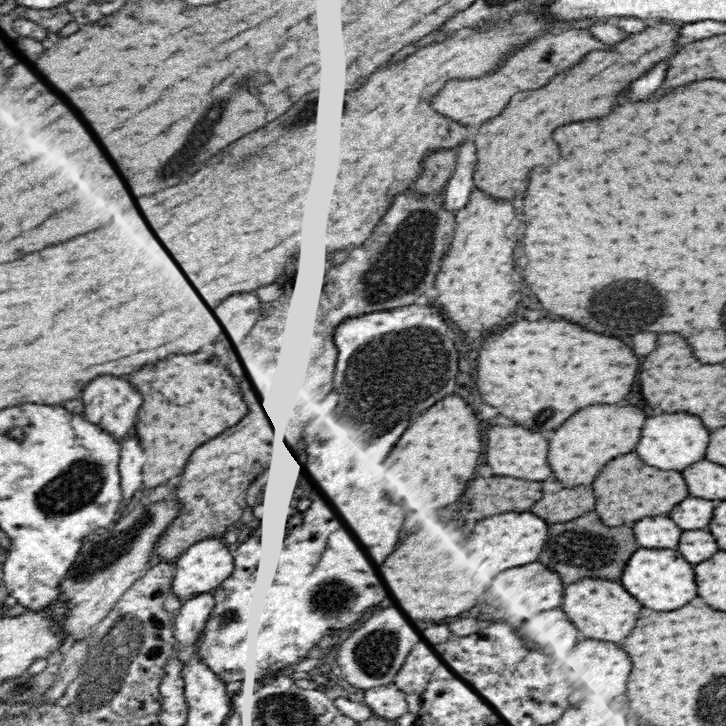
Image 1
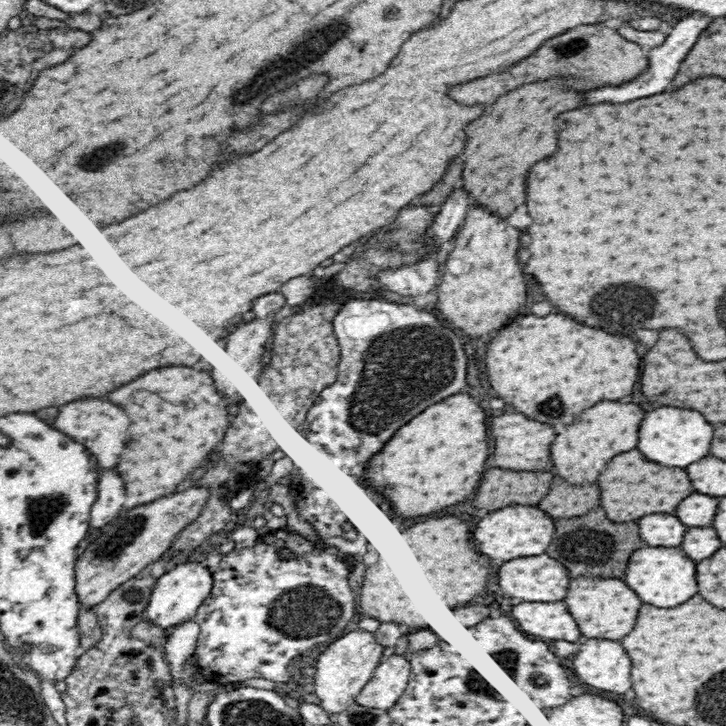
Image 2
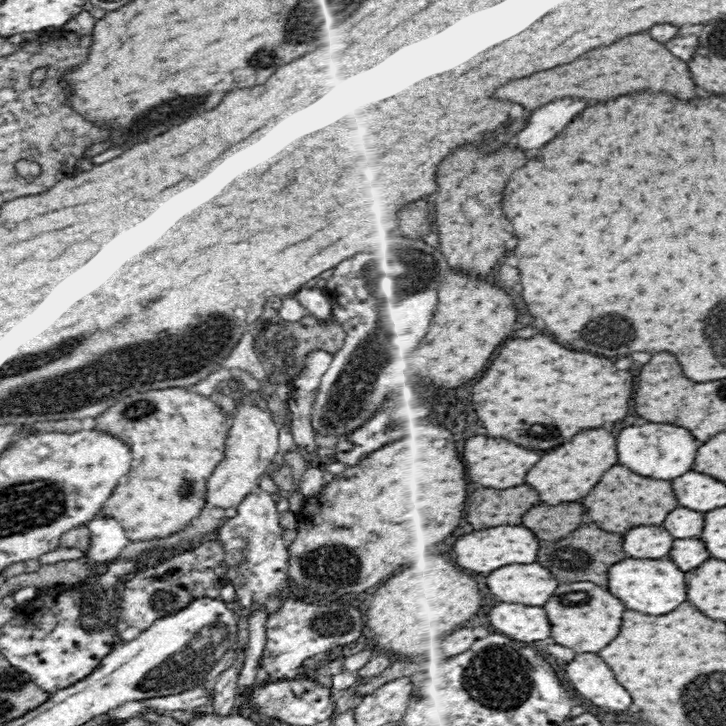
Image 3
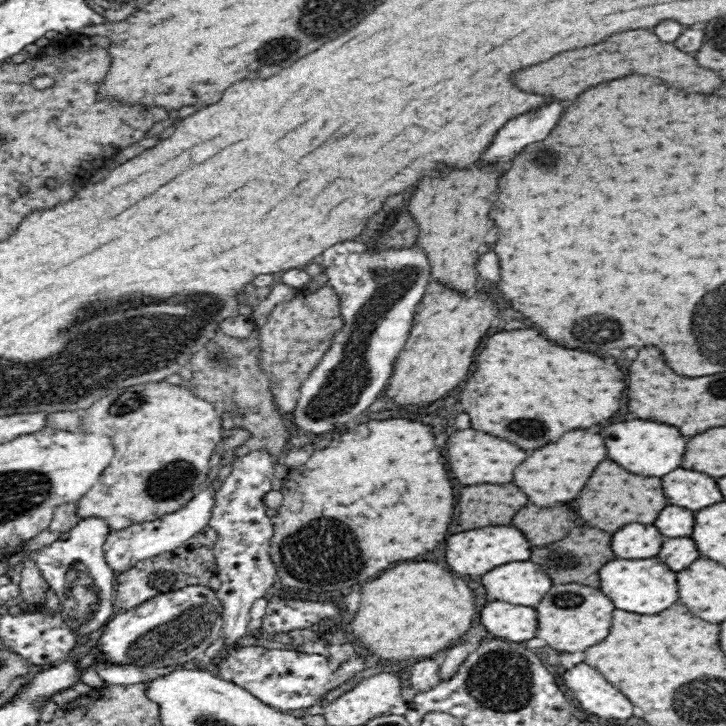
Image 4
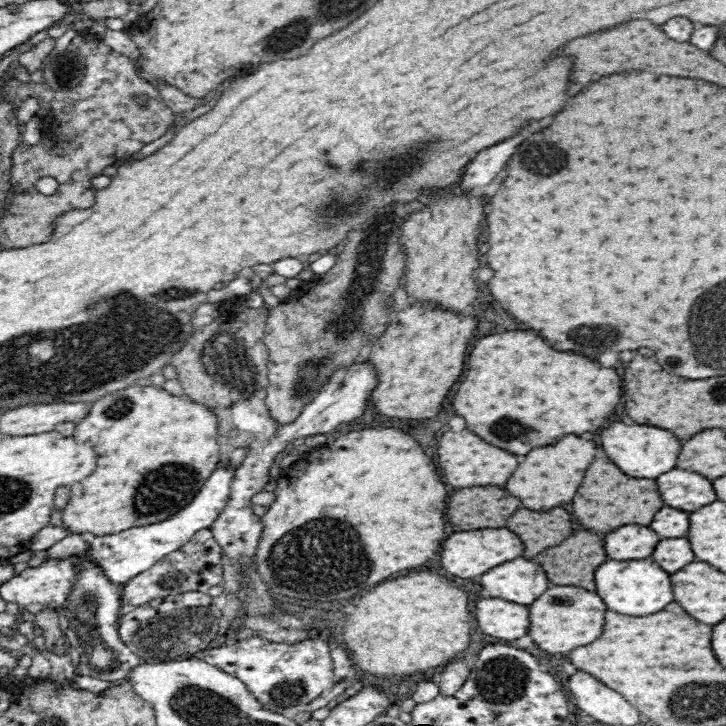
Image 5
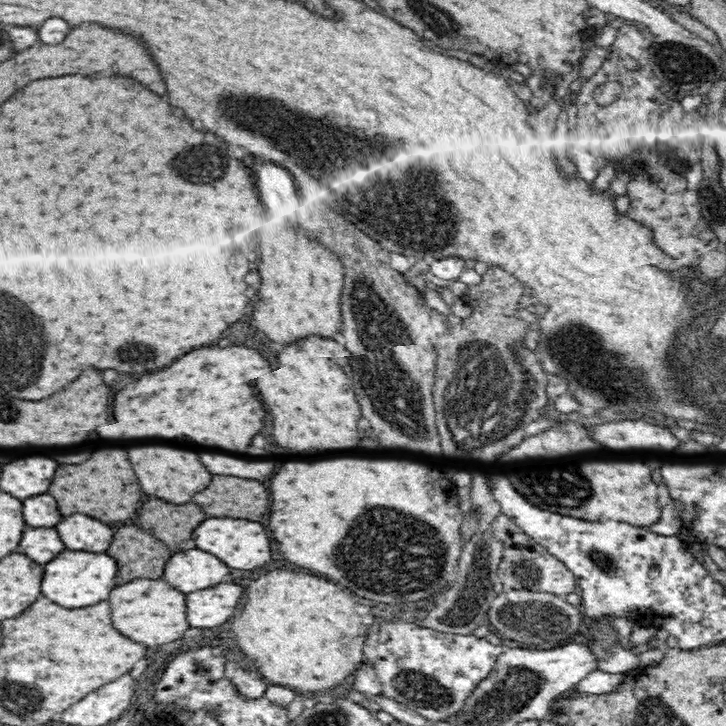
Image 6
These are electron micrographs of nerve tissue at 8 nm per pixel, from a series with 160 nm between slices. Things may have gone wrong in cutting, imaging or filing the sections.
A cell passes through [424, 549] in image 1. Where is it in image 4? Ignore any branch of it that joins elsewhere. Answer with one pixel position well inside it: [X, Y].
[417, 610]

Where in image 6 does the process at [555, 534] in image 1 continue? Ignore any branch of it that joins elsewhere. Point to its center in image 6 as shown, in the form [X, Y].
[138, 555]

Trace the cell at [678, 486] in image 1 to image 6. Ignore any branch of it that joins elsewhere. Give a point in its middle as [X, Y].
[106, 488]

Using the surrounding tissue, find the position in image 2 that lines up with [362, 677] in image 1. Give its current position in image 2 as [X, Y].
[333, 689]

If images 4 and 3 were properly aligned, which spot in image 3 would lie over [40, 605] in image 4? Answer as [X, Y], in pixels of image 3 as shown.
[51, 625]

